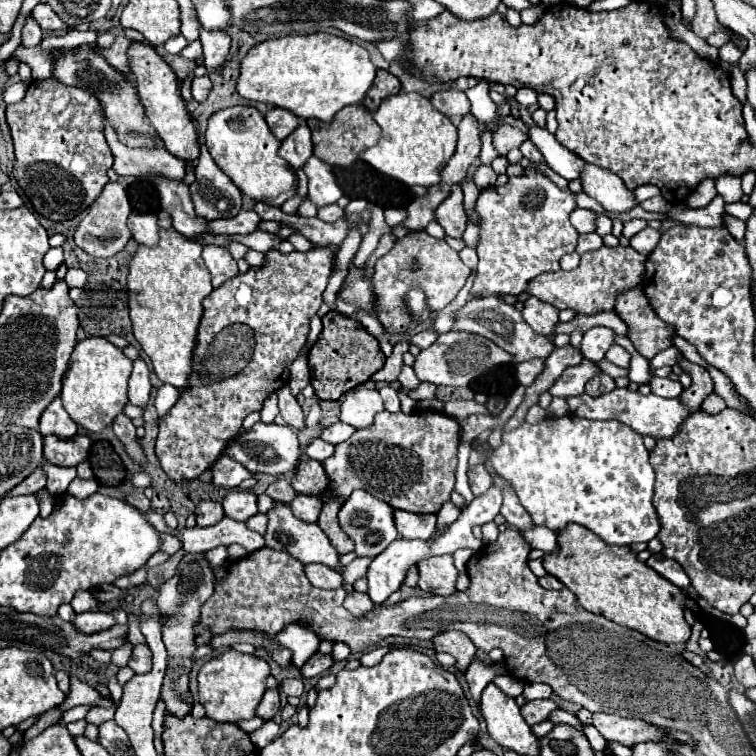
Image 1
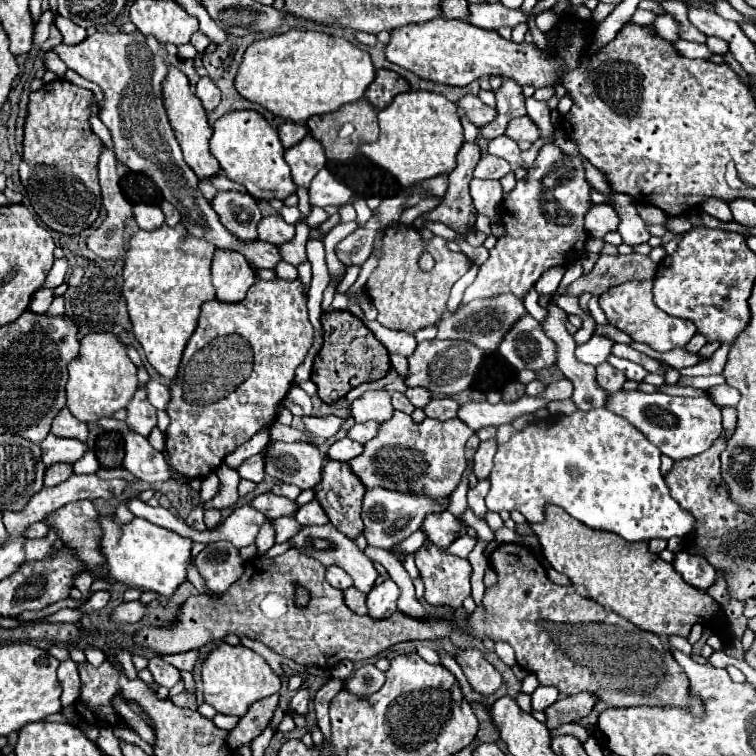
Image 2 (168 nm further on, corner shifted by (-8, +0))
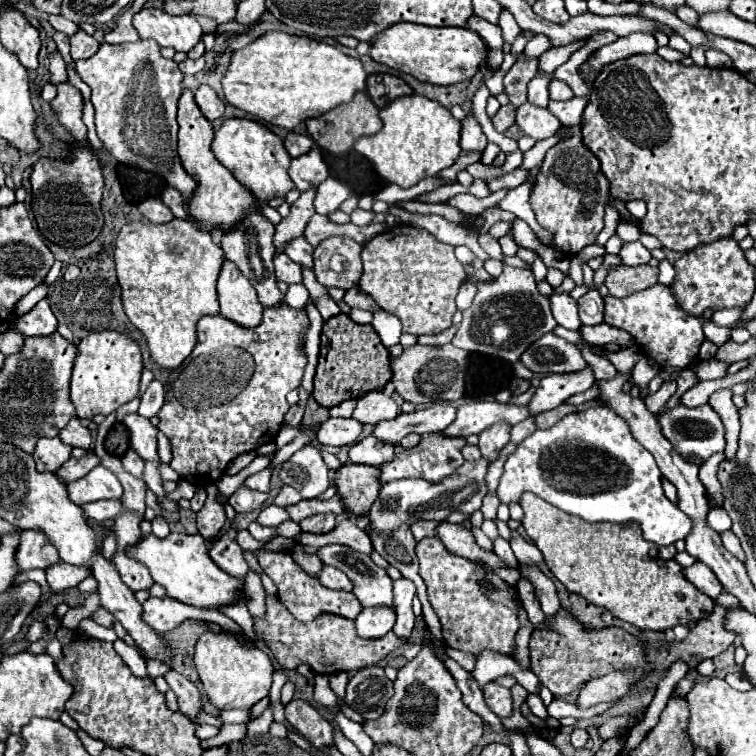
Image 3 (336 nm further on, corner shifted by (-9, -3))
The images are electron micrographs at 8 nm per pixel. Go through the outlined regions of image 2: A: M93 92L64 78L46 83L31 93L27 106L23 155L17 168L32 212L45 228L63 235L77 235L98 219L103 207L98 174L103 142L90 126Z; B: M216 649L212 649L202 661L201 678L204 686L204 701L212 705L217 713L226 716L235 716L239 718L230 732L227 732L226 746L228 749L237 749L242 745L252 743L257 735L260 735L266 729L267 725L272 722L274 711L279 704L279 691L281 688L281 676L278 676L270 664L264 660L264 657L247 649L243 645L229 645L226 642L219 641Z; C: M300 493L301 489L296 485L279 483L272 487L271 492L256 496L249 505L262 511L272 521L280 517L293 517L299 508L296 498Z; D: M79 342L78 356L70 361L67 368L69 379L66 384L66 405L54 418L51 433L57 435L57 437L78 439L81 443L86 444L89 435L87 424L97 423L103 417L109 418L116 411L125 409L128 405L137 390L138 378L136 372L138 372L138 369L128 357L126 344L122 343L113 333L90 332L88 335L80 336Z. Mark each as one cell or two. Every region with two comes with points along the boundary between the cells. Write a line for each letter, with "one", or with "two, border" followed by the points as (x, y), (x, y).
A: one
B: two, border (277, 693), (256, 700), (239, 718)
C: two, border (270, 492), (283, 496), (295, 500)
D: two, border (64, 406), (80, 420), (87, 423)

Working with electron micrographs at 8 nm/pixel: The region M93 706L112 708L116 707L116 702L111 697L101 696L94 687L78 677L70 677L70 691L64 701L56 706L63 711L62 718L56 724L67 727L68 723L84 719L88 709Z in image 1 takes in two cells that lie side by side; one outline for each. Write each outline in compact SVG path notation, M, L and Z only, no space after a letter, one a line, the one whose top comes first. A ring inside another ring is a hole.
M70 677L70 691L56 708L64 712L75 706L88 704L105 708L116 707L116 702L111 697L103 697L94 687L80 681L78 677Z
M93 704L79 705L67 711L64 711L62 718L56 724L63 727L67 727L68 723L84 719L84 717L86 717L86 713L88 713L88 709L93 706Z

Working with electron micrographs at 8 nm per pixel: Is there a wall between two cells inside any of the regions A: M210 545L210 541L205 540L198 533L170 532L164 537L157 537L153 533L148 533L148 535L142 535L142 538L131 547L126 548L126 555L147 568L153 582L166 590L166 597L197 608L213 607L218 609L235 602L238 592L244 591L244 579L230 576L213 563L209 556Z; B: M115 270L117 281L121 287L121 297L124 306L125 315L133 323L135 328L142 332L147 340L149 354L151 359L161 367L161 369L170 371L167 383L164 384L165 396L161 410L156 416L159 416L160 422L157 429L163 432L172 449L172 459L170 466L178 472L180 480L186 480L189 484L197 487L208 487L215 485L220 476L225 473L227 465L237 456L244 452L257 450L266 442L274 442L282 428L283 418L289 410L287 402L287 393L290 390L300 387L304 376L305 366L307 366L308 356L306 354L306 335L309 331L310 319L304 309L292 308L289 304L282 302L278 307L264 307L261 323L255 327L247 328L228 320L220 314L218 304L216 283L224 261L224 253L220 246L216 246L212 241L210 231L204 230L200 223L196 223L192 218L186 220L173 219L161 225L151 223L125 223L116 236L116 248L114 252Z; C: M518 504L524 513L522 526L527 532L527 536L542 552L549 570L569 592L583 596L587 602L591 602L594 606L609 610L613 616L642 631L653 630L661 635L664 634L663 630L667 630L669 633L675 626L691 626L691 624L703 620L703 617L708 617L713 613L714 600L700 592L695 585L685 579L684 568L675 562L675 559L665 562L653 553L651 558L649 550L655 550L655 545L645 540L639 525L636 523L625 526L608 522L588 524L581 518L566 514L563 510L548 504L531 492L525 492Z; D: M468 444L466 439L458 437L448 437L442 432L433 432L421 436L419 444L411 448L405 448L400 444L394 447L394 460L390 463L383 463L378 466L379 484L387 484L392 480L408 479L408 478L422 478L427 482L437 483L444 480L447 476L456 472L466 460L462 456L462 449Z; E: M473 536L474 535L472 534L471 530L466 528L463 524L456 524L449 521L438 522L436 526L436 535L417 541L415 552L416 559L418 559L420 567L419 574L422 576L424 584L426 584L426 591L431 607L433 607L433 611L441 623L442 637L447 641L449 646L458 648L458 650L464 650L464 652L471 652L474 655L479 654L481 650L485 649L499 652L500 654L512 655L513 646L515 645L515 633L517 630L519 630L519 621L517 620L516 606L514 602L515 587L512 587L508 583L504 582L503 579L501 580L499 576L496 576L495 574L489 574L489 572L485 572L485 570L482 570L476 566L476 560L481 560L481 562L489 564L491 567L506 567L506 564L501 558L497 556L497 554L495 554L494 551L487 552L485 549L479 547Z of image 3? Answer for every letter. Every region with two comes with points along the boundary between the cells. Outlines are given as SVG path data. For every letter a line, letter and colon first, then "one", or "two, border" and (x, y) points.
A: one
B: two, border (219, 314), (205, 315), (195, 325), (195, 343), (190, 354), (170, 371)
C: one
D: one
E: two, border (436, 534), (440, 542), (449, 551), (474, 561)

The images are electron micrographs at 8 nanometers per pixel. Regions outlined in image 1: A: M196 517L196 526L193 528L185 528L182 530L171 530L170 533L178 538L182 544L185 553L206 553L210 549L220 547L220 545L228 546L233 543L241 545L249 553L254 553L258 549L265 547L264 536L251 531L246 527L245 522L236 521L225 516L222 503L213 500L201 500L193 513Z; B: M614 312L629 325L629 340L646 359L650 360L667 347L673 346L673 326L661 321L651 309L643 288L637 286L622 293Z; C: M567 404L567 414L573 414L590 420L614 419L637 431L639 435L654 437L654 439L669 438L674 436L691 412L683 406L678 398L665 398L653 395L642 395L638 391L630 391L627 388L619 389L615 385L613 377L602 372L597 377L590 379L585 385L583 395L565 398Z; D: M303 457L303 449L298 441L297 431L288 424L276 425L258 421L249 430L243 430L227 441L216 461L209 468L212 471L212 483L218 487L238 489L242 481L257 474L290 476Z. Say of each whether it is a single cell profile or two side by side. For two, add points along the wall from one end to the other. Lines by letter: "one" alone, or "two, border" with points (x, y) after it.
A: two, border (224, 517), (214, 524), (196, 526)
B: one
C: two, border (616, 387), (610, 392), (598, 396), (591, 396), (585, 392)
D: two, border (223, 454), (234, 458), (253, 474)

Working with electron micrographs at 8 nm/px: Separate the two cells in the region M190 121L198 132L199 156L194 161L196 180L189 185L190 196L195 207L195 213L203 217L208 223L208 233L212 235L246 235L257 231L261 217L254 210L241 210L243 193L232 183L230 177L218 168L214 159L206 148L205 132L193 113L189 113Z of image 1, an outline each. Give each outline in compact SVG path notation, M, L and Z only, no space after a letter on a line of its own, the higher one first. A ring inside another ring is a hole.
M189 113L190 121L196 127L198 132L199 142L199 156L194 161L196 180L189 185L190 196L195 207L195 213L199 217L203 217L207 221L221 218L231 218L238 215L242 208L243 193L232 183L230 177L225 175L223 171L218 168L214 159L210 155L208 148L206 148L205 132L200 128L200 123L196 120L193 113Z
M241 210L235 217L214 219L206 225L212 235L246 235L257 231L260 221L261 217L254 210Z

